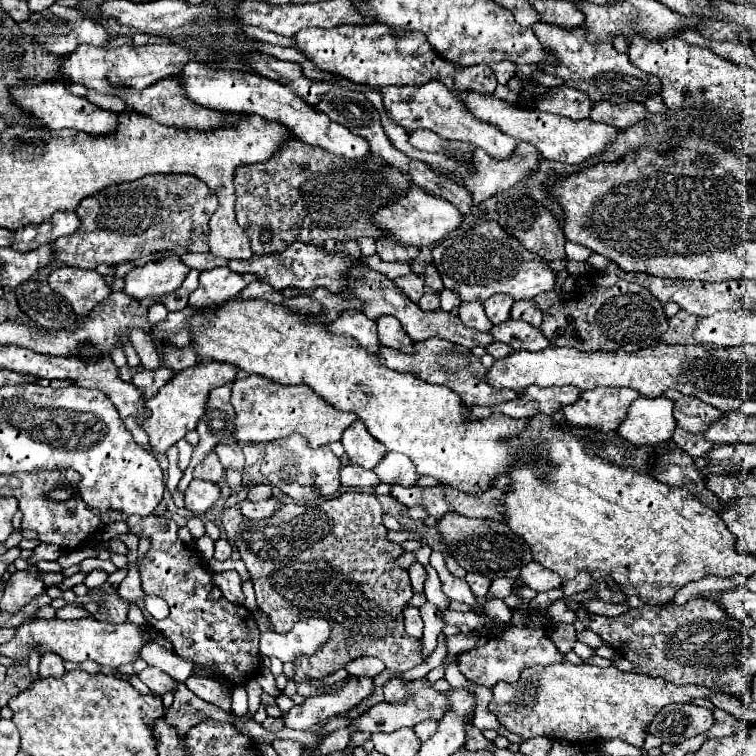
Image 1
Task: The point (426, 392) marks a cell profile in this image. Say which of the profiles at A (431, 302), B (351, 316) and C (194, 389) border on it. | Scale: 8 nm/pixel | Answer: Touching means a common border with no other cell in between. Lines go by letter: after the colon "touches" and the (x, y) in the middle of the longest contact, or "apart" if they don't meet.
A: apart
B: touches (350, 337)
C: touches (225, 362)

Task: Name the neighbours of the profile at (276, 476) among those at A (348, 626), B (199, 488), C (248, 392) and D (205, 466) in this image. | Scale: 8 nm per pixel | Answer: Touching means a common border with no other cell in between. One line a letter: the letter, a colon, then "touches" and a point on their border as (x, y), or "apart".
A: touches (315, 500)
B: apart
C: touches (301, 437)
D: apart

